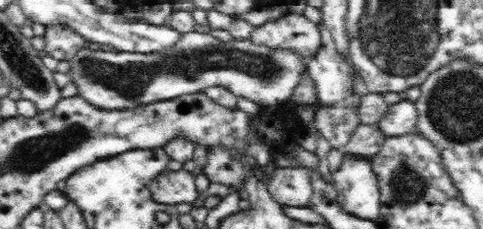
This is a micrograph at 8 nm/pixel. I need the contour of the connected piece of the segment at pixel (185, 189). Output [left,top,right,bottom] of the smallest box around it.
[150,168,200,204]

